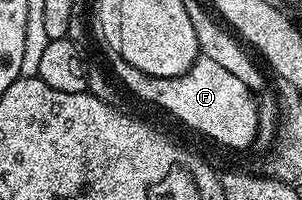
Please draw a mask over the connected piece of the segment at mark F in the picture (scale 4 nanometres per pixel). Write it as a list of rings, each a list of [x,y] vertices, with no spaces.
[[[201,56],[194,61],[192,68],[180,76],[148,76],[140,72],[128,60],[115,57],[114,74],[142,102],[151,102],[162,110],[167,110],[178,122],[207,134],[214,142],[222,146],[231,146],[234,150],[249,151],[257,136],[259,103],[256,95],[232,76],[223,66]]]

